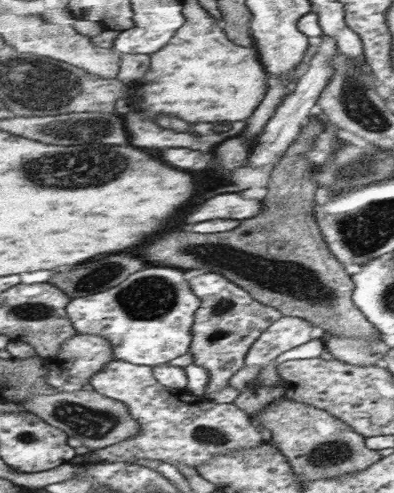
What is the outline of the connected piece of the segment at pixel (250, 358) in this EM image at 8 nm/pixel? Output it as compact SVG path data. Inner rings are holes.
M282 316L268 329L264 329L248 348L247 365L260 365L260 371L254 379L256 385L282 386L283 381L274 371L272 359L290 347L302 345L310 339L310 325L296 316Z

